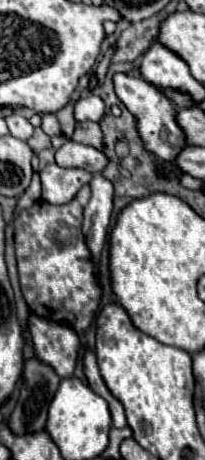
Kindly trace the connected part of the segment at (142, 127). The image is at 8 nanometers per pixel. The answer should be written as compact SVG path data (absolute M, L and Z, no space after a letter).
M113 74L113 88L117 98L129 108L129 112L139 122L139 136L151 156L161 160L163 164L171 164L175 154L185 146L185 134L175 122L175 108L171 100L167 100L161 92L157 92L143 78L133 78L129 74Z

